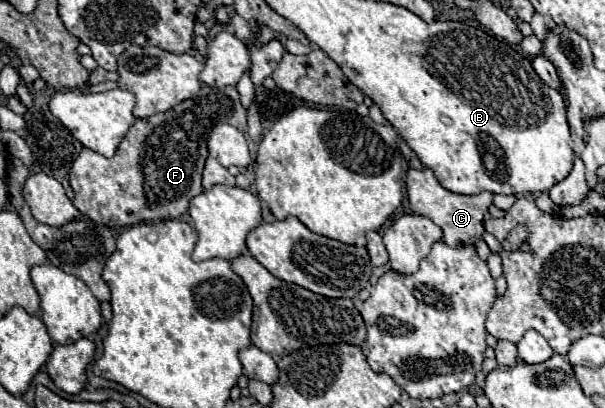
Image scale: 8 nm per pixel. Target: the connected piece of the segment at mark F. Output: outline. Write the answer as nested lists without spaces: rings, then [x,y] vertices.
[[[203,85],[197,97],[165,113],[135,119],[111,159],[83,149],[69,173],[69,183],[75,191],[73,205],[81,215],[107,227],[181,219],[189,201],[203,191],[201,171],[207,159],[207,135],[221,119],[239,127],[239,131],[247,131],[247,109],[241,105],[237,87],[219,89]]]

